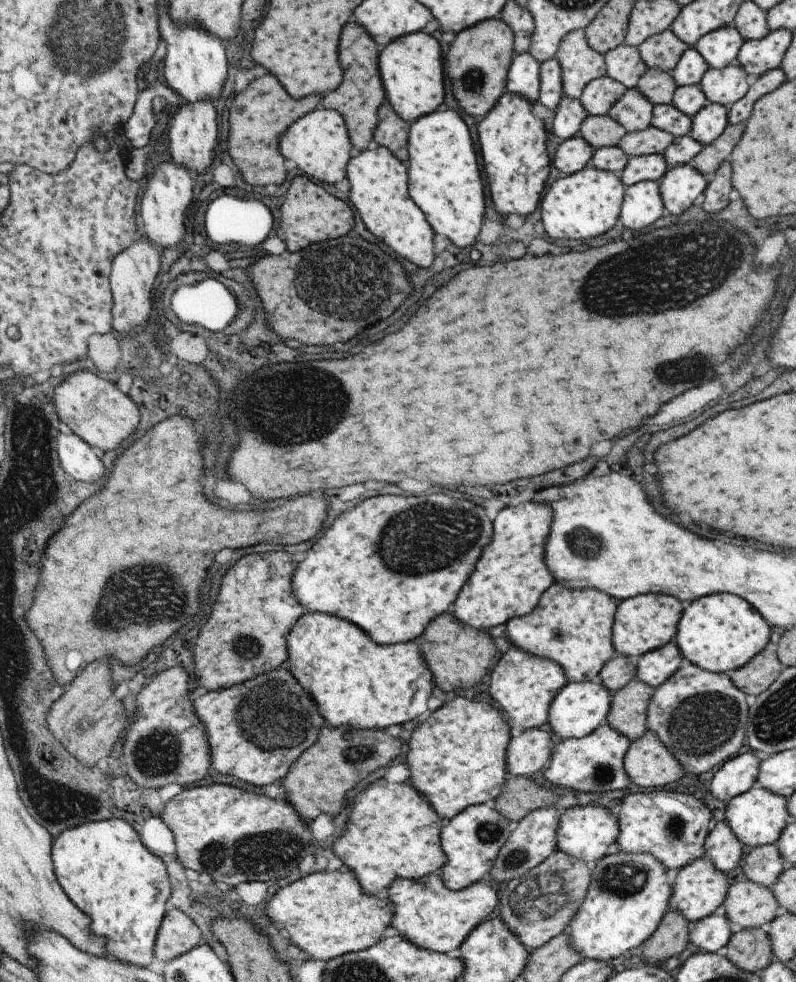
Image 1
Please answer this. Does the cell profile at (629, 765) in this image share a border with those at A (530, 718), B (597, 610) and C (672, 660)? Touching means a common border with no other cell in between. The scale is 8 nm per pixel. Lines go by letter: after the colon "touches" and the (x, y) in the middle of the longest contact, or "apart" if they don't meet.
A: apart
B: apart
C: apart

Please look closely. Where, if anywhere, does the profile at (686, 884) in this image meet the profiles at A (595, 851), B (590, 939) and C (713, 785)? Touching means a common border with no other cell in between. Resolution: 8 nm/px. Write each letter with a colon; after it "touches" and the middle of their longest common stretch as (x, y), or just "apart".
A: apart
B: touches (668, 898)
C: apart

